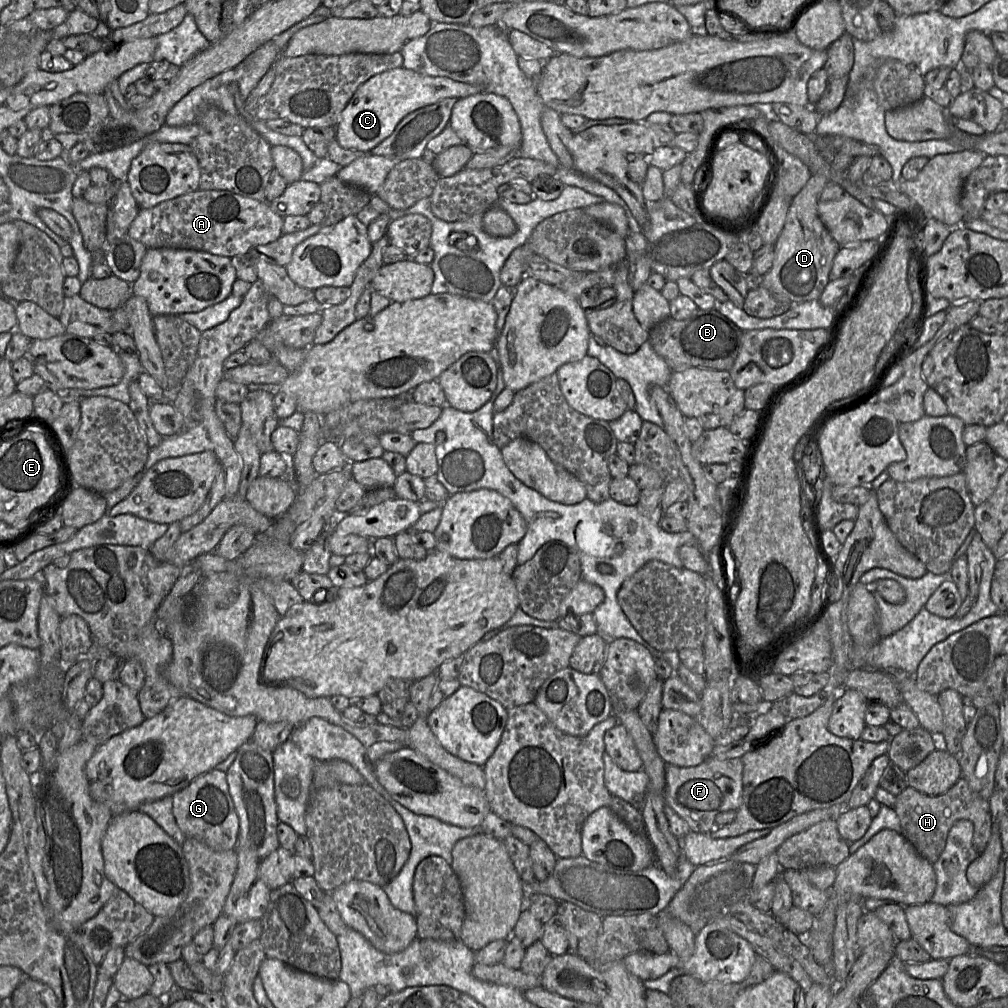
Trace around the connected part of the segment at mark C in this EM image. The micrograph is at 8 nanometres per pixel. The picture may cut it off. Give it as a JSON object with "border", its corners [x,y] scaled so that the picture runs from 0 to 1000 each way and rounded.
{"border":[[[396,66],[374,73],[358,83],[337,114],[333,125],[333,139],[342,148],[367,151],[371,146],[386,136],[397,120],[408,111],[433,102],[441,97],[457,98],[481,91],[479,87],[454,81],[443,76],[430,76]]]}

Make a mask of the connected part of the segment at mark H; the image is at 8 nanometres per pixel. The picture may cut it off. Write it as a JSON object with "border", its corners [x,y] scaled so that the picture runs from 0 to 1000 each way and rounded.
{"border":[[[952,772],[938,787],[931,790],[919,789],[901,780],[889,790],[886,802],[893,813],[894,827],[925,857],[936,845],[941,823],[950,813],[957,813],[965,816],[964,838],[971,847],[979,840],[984,827],[985,813],[981,794],[966,786],[956,772]]]}

